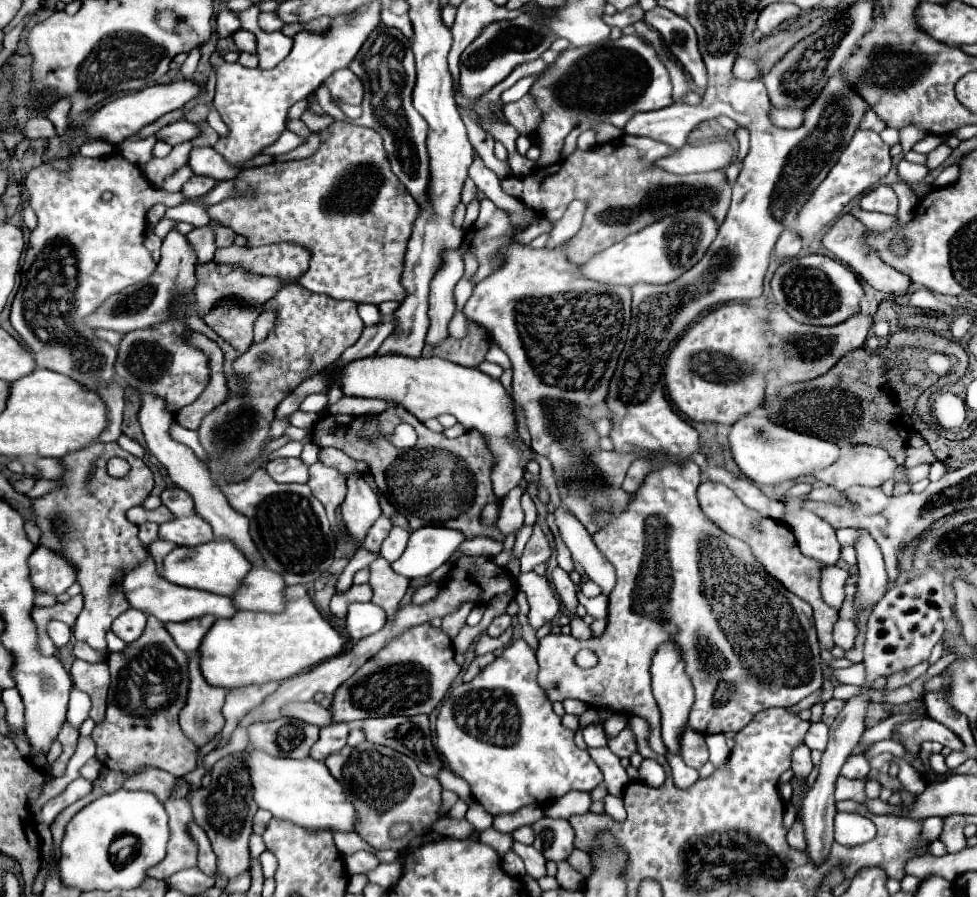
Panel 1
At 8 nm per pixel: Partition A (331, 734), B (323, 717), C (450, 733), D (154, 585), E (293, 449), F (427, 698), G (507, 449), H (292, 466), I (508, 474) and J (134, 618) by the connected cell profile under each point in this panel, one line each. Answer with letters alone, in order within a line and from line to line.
A
B
C
D
E
F
G I
H
J

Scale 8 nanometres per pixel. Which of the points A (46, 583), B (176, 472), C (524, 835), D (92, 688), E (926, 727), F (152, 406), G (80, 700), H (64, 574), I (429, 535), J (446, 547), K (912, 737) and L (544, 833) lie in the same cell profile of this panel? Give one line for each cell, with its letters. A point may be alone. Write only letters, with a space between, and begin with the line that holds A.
A H
B F
C
D
E K
G
I J
L

